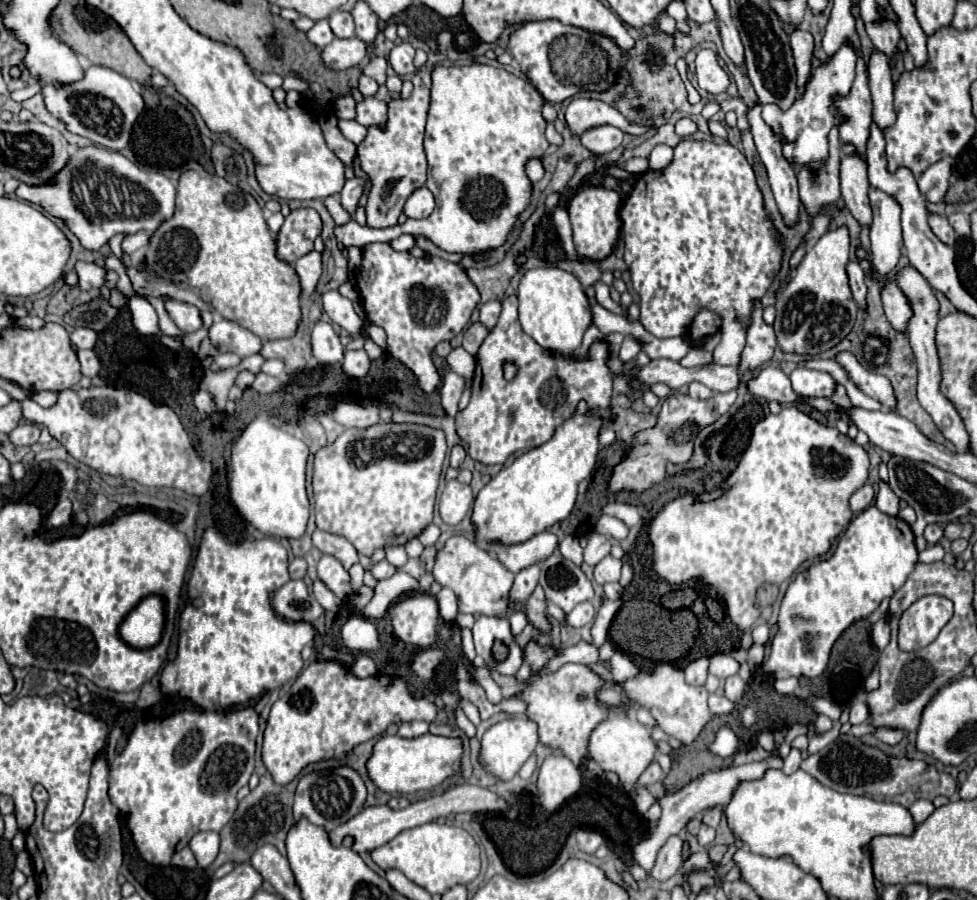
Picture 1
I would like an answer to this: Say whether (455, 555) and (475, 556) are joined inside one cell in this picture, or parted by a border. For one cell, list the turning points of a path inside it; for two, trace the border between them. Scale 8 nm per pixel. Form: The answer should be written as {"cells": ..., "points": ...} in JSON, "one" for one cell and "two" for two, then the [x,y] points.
{"cells":"one","points":[[465,556]]}

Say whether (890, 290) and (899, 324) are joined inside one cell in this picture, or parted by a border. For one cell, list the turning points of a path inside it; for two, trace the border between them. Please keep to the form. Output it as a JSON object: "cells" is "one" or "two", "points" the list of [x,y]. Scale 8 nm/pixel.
{"cells":"one","points":[[900,310]]}

